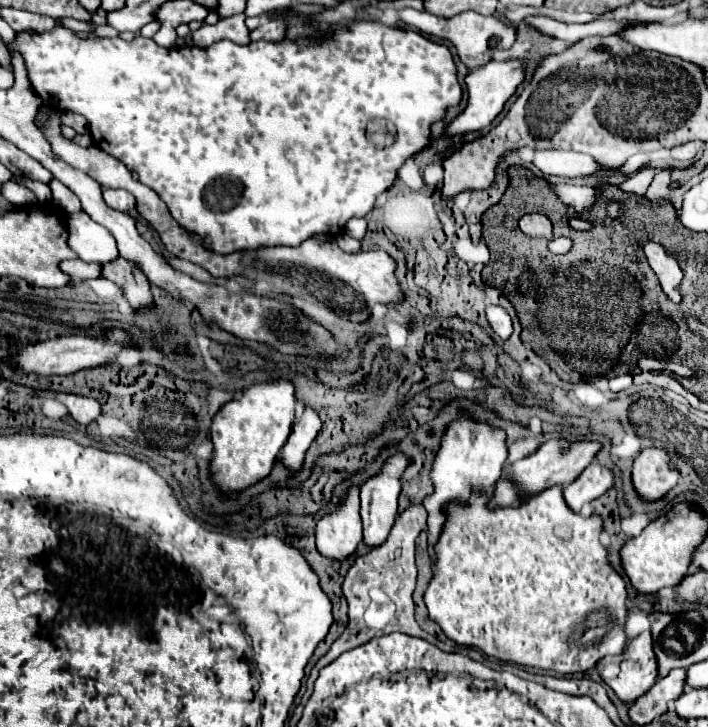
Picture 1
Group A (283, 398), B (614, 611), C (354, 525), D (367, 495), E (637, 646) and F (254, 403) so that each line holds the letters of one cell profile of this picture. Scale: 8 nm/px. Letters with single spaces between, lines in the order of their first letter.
A F
B
C
D
E

